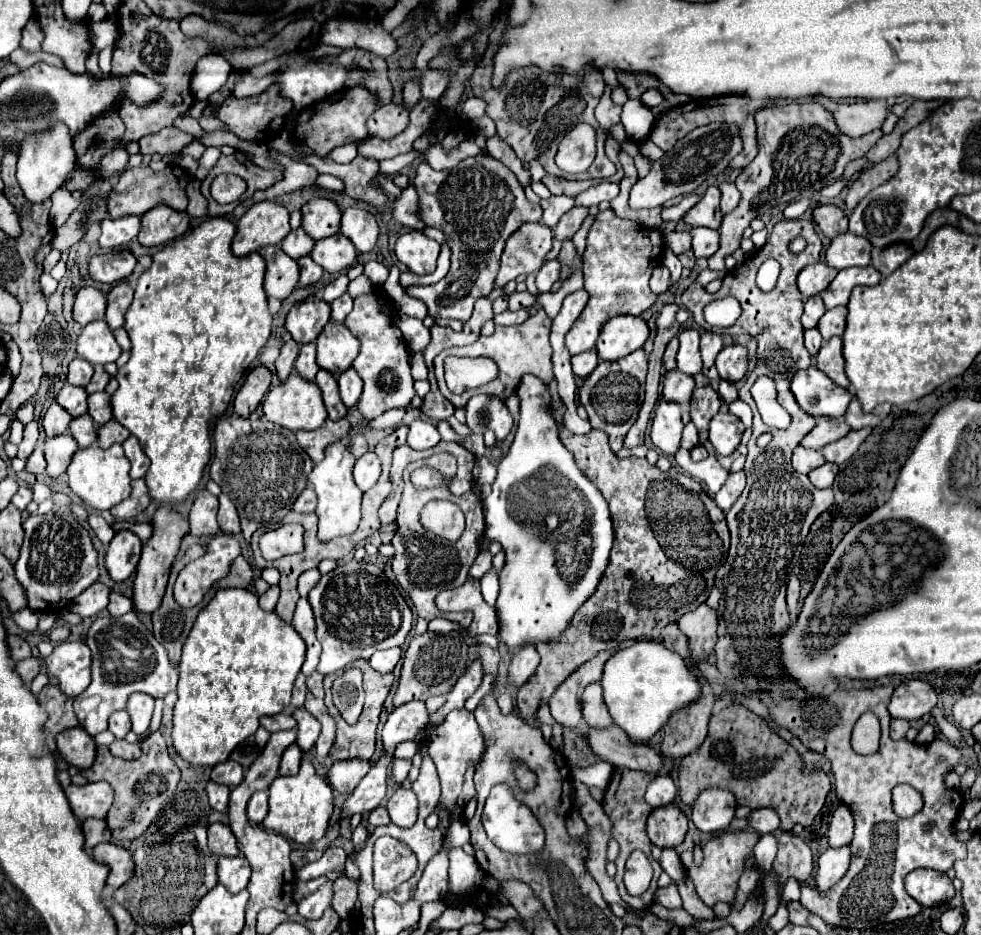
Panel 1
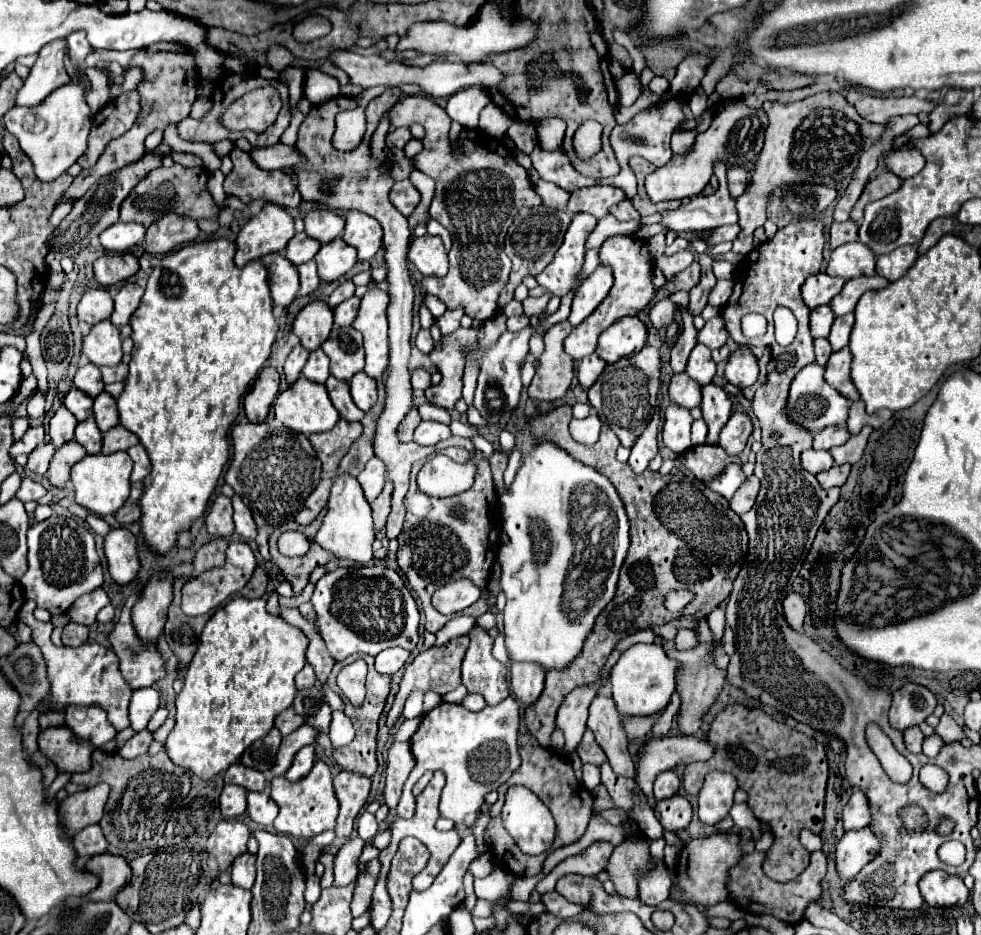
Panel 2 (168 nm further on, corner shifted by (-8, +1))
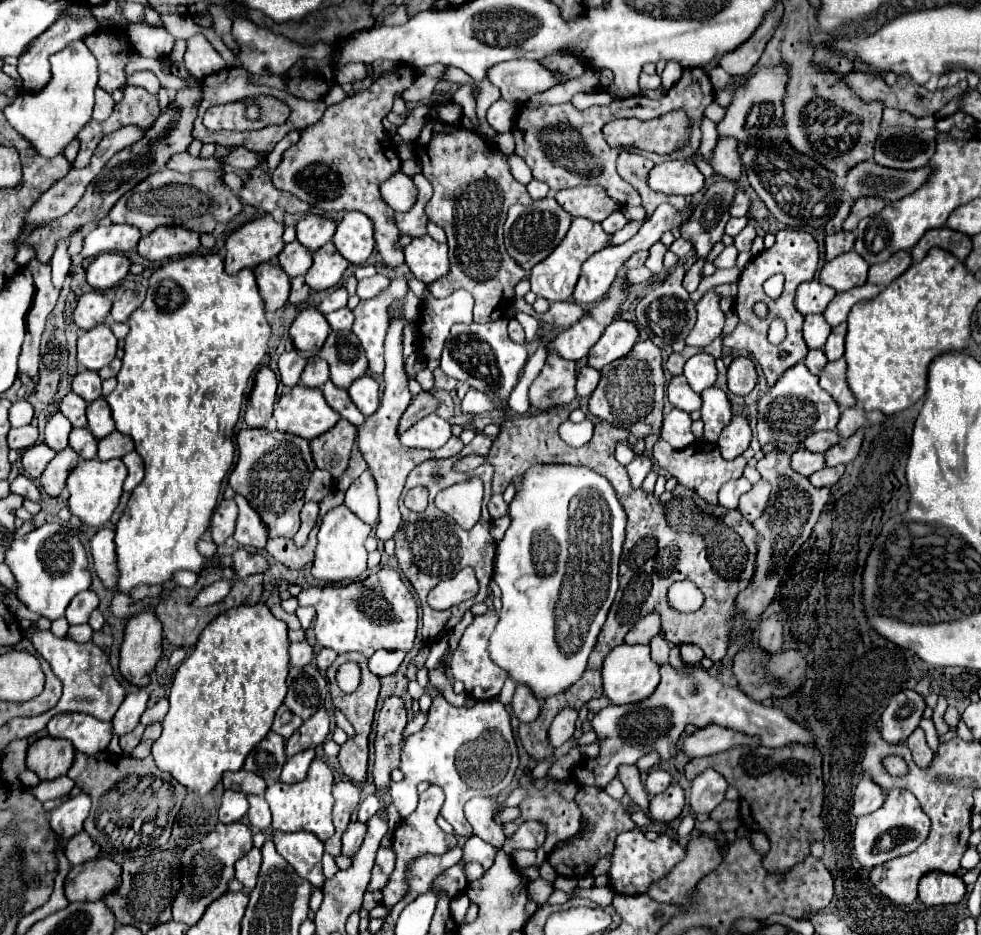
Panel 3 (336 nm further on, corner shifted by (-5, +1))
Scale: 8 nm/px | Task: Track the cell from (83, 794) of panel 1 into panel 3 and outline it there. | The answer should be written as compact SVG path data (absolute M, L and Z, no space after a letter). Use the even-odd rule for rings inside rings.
M82 792L68 802L64 802L60 808L50 812L50 826L52 830L62 836L64 840L70 840L84 828L84 820L88 818L88 810L92 806L92 800Z

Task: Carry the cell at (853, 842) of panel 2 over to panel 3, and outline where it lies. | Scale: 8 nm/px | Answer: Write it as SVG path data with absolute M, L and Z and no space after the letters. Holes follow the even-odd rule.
M894 790L886 796L886 802L882 804L882 808L878 808L868 816L858 818L852 834L852 852L860 862L860 866L870 870L892 858L910 854L928 838L928 832L930 832L930 818L922 812L916 796L910 792Z

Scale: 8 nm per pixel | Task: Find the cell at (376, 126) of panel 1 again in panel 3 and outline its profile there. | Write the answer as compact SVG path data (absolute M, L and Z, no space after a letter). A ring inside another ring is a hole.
M428 120L418 136L416 158L422 164L422 174L434 186L434 196L426 206L426 214L434 224L444 228L444 232L448 236L448 248L450 248L450 272L444 278L438 278L436 282L432 282L428 286L430 294L434 298L446 298L454 290L466 288L476 300L474 322L484 324L484 322L492 322L492 320L502 318L506 314L506 308L514 302L514 286L528 276L508 256L508 252L504 248L504 240L502 240L502 226L504 226L506 210L510 208L510 204L516 204L516 202L518 204L532 204L532 198L530 198L526 186L514 180L510 166L508 166L508 160L506 160L506 154L502 154L494 144L490 144L488 140L478 136L476 132L462 128L460 124L448 126L444 122Z

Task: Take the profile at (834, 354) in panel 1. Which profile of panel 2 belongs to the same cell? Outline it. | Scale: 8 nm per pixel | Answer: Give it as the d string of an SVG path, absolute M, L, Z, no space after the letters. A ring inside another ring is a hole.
M843 348L839 352L833 352L827 366L825 366L825 380L843 394L849 402L855 402L859 398L859 392L855 390L851 378L849 378L849 364L851 364L851 352L849 348Z

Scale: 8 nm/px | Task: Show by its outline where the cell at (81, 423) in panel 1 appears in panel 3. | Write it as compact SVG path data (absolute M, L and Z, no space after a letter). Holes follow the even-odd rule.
M88 426L84 428L74 428L70 432L70 446L78 452L80 458L96 458L96 450L98 450L98 440L94 438L94 434L88 430Z

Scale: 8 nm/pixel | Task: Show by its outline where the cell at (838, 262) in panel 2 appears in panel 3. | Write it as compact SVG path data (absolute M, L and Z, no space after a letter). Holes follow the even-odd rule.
M850 250L848 254L840 254L840 258L834 258L824 264L820 272L820 282L832 286L838 292L844 292L864 284L868 276L868 268L870 268L868 262L864 262L860 254Z

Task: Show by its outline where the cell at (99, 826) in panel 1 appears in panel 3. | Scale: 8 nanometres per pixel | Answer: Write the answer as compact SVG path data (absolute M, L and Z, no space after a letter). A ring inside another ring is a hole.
M84 832L70 838L64 848L64 854L72 866L94 860L98 856L98 852L100 852L100 846L96 846L96 842L92 842L92 838L88 838L88 834L84 834Z

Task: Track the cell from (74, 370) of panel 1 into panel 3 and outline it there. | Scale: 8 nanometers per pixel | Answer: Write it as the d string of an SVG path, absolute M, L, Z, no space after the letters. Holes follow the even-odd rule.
M84 370L84 372L78 372L74 376L74 382L72 382L72 390L82 396L86 402L92 402L96 398L100 398L100 388L102 388L102 380L98 376L98 372L90 372L90 370Z

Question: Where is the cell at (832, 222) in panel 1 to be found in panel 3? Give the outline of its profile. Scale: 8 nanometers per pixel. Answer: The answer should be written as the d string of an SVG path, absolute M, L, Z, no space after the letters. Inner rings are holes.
M840 230L832 236L826 236L826 260L832 260L842 252L852 250L852 246L854 246L854 234L852 232Z

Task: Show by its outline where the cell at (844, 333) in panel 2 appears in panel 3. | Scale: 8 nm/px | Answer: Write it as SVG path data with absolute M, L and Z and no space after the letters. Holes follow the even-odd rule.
M846 322L832 328L828 342L824 344L824 352L826 352L828 360L838 360L844 354L844 338L846 338Z

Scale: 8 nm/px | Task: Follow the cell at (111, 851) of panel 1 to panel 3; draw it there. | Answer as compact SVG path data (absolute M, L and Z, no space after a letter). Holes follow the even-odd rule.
M94 858L80 866L72 866L66 876L66 898L70 902L100 900L120 882L120 864L110 858Z

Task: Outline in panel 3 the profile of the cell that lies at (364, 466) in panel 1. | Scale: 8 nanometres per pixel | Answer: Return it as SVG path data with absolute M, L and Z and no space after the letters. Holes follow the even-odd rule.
M364 470L346 490L346 506L362 518L366 524L374 526L378 522L378 494L376 494L376 480L372 474Z

